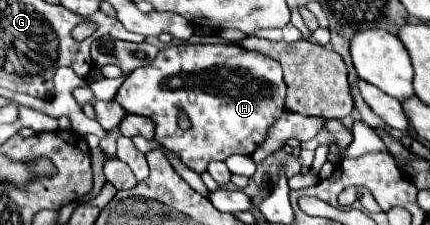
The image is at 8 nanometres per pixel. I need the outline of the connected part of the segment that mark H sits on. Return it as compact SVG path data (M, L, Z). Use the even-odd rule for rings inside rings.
M182 43L182 45L176 45L176 47L168 47L168 49L162 49L158 53L158 57L146 65L146 67L140 67L136 71L132 71L124 83L120 85L118 93L116 93L116 101L128 111L128 113L136 113L136 115L144 115L144 117L150 117L154 123L156 123L156 137L154 141L158 141L166 151L174 153L176 157L182 159L182 163L196 171L196 173L204 173L208 163L210 161L226 161L230 155L234 153L240 153L240 155L252 155L254 149L258 149L258 145L262 145L262 141L268 137L268 129L274 125L274 121L278 121L278 117L284 113L284 103L286 103L286 83L284 83L284 77L282 77L282 67L276 59L270 59L258 51L248 51L248 49L242 49L240 45L190 45L190 43ZM180 111L184 111L190 119L190 129L182 129L178 125L178 117L180 117Z

